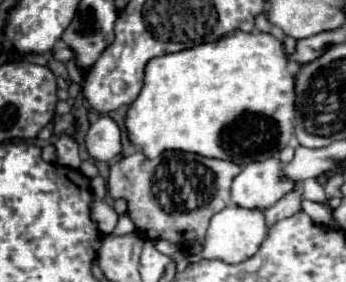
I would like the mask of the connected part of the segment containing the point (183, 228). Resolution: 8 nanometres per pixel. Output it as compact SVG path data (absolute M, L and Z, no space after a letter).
M134 152L110 166L108 194L114 200L126 200L126 214L142 238L168 240L180 248L188 244L190 248L196 242L204 242L212 214L230 204L230 184L236 174L240 174L240 166L228 160L186 152L164 152L148 160L142 152Z

